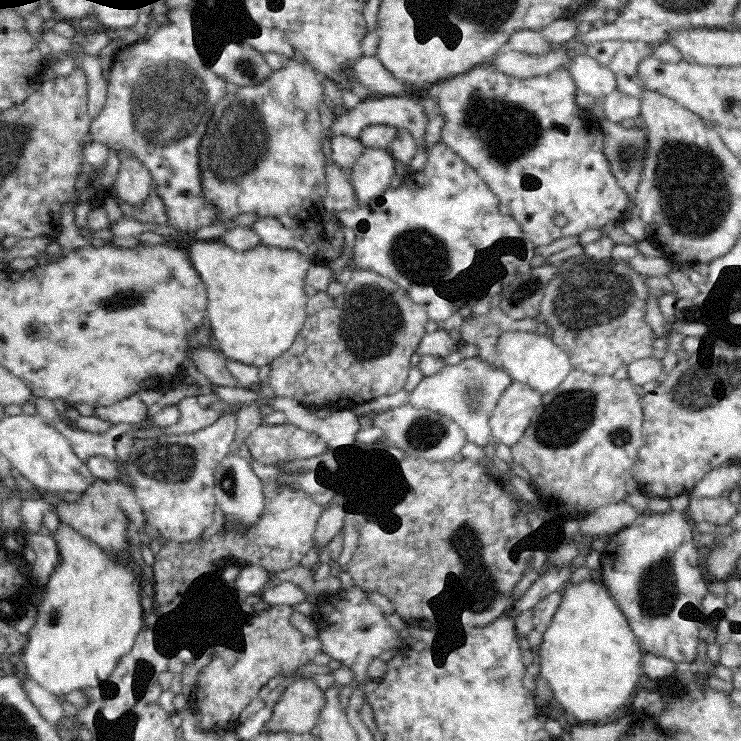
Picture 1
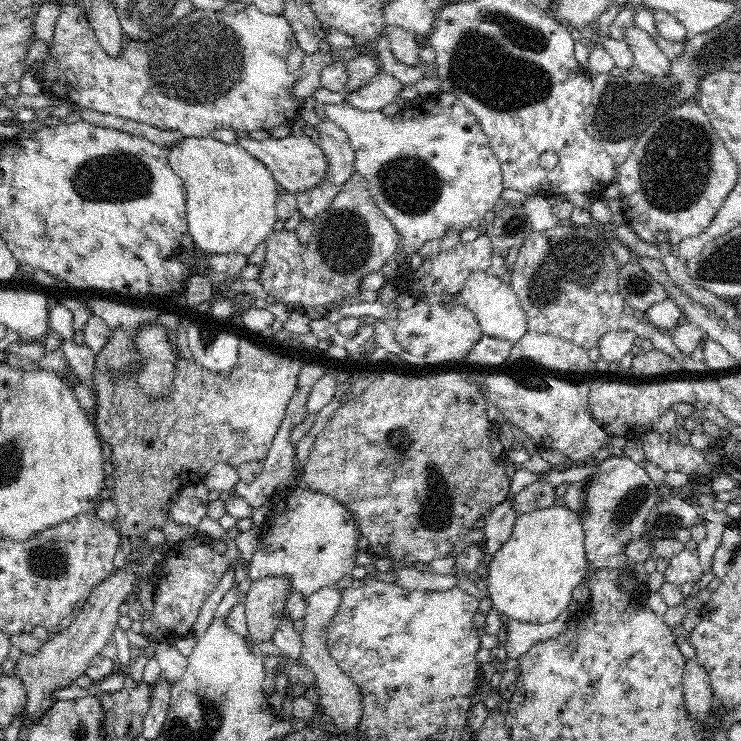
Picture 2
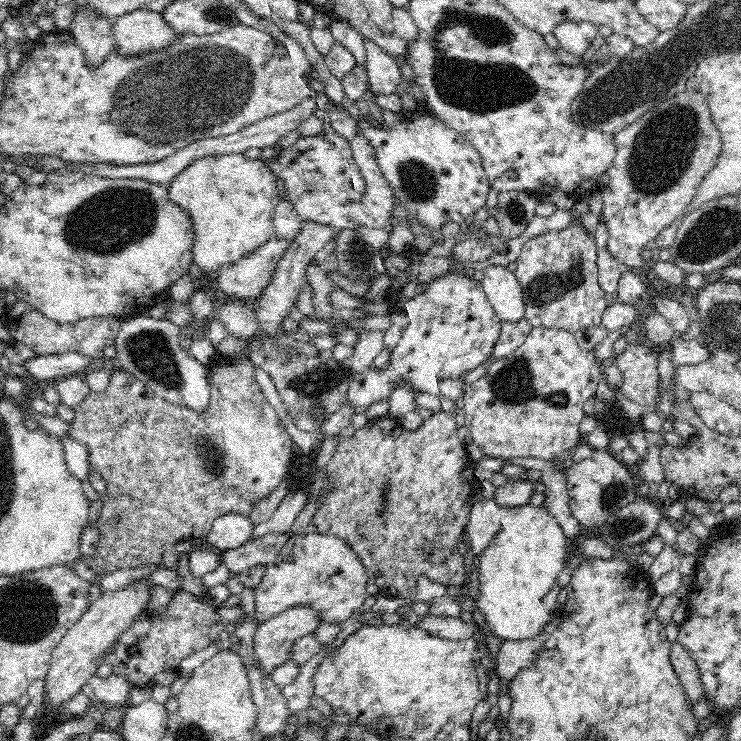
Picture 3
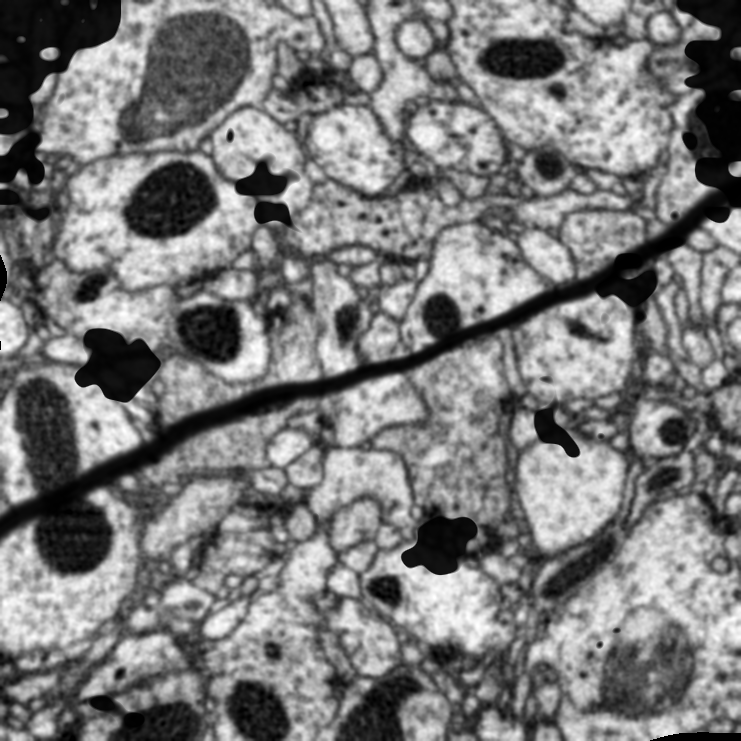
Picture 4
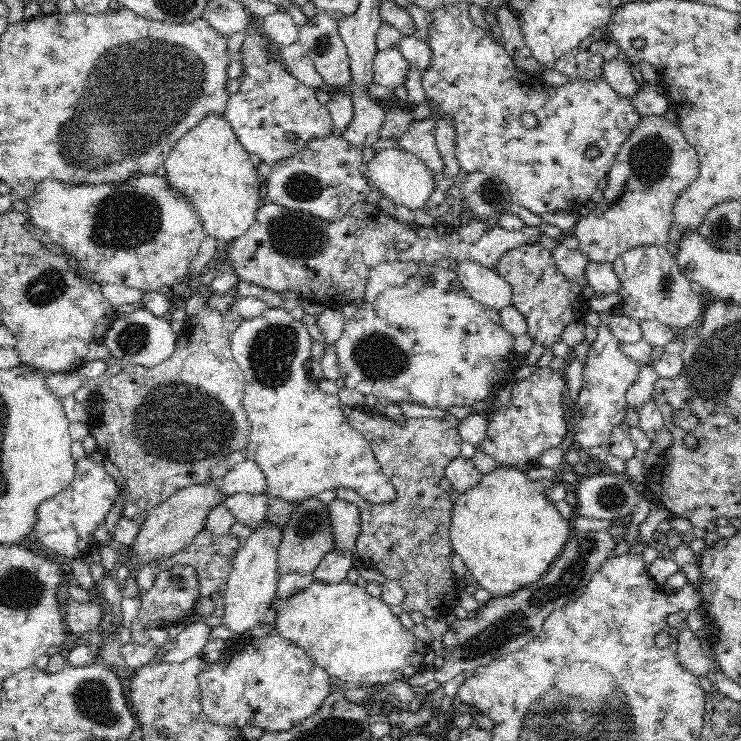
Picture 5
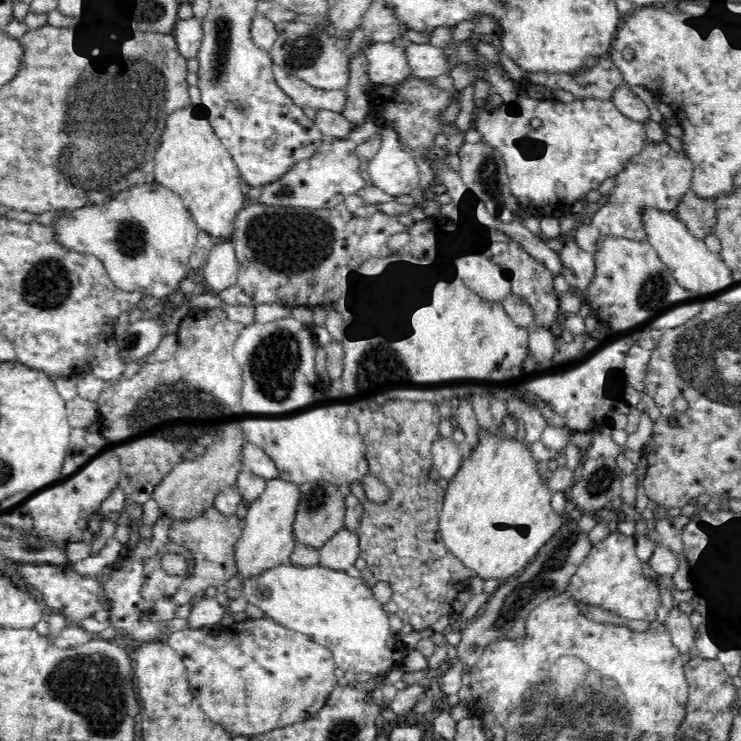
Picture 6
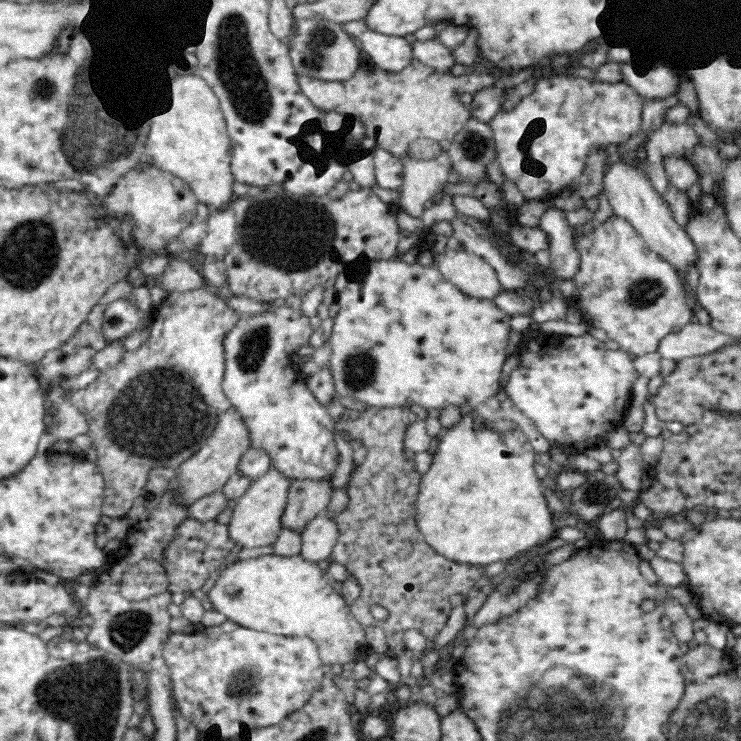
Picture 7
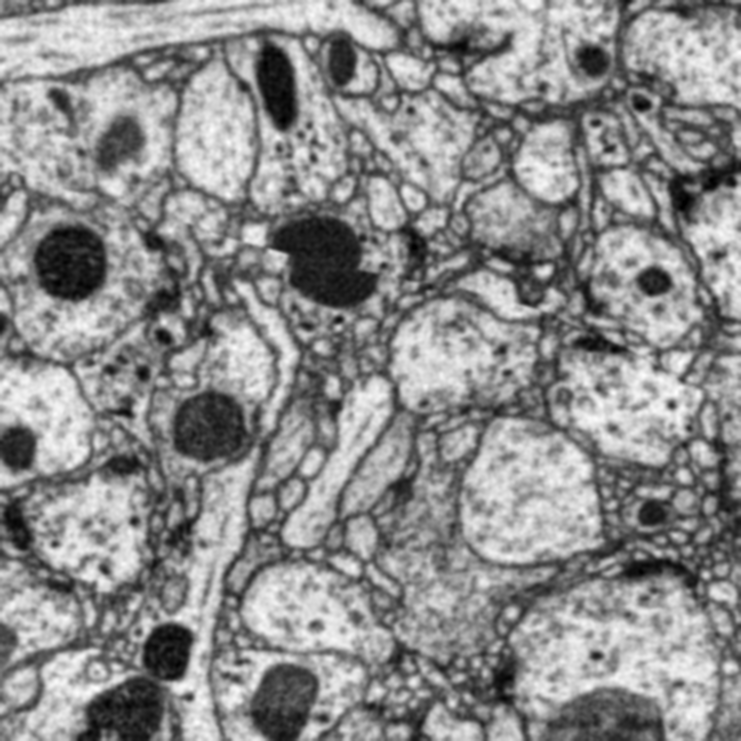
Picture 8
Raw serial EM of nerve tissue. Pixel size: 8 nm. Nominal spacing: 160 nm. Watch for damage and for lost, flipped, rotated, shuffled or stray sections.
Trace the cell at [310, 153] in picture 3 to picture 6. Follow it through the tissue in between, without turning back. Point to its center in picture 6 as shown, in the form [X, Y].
[322, 182]

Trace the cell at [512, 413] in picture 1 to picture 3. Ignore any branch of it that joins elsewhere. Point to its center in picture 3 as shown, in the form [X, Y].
[512, 335]

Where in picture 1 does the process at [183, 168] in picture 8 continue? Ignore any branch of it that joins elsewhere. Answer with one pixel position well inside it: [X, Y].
[257, 298]

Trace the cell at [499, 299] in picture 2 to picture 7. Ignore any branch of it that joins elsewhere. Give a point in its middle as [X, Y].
[460, 268]

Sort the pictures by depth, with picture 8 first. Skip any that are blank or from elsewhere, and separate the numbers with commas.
8, 7, 6, 5, 4, 3, 2, 1

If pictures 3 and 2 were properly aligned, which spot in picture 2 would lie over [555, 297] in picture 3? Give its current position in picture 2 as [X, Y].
[551, 305]

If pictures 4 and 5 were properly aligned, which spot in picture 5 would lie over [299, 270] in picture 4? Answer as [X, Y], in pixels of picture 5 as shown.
[229, 299]

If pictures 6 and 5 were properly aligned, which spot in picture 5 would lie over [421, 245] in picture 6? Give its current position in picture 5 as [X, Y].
[420, 252]

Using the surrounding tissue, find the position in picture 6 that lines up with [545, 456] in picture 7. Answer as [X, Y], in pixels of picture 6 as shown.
[548, 445]

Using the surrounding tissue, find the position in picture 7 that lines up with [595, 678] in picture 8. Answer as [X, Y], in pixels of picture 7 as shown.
[543, 664]

